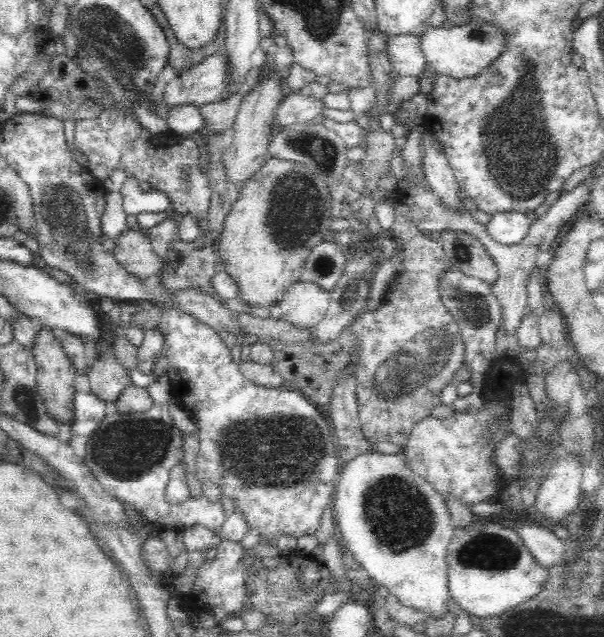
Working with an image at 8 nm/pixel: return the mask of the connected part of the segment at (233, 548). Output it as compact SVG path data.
M222 540L219 544L219 557L211 563L202 564L199 568L199 578L196 581L191 593L181 595L180 601L186 609L193 610L192 614L197 616L201 613L207 615L241 615L242 611L247 608L249 595L247 594L247 580L249 574L258 564L253 558L253 554L245 557L247 550L240 544L231 540Z

